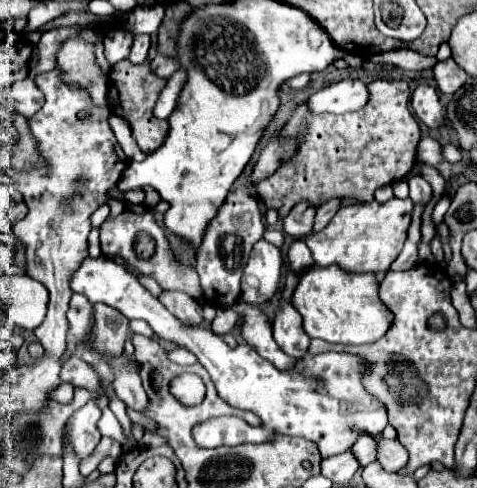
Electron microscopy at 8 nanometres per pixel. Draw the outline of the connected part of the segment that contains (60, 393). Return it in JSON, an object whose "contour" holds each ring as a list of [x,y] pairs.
{"contour":[[[61,382],[58,387],[50,394],[50,398],[57,402],[68,403],[73,399],[74,387],[71,384]]]}

